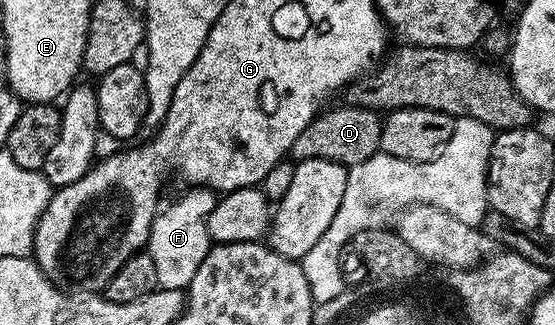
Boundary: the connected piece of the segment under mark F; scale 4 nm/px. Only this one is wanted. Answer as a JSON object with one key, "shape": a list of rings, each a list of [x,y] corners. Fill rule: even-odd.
{"shape":[[[190,189],[187,195],[179,197],[175,203],[161,208],[150,230],[148,253],[156,265],[158,286],[163,291],[189,288],[200,261],[210,252],[212,240],[208,233],[208,217],[216,202],[215,192],[209,189]]]}

